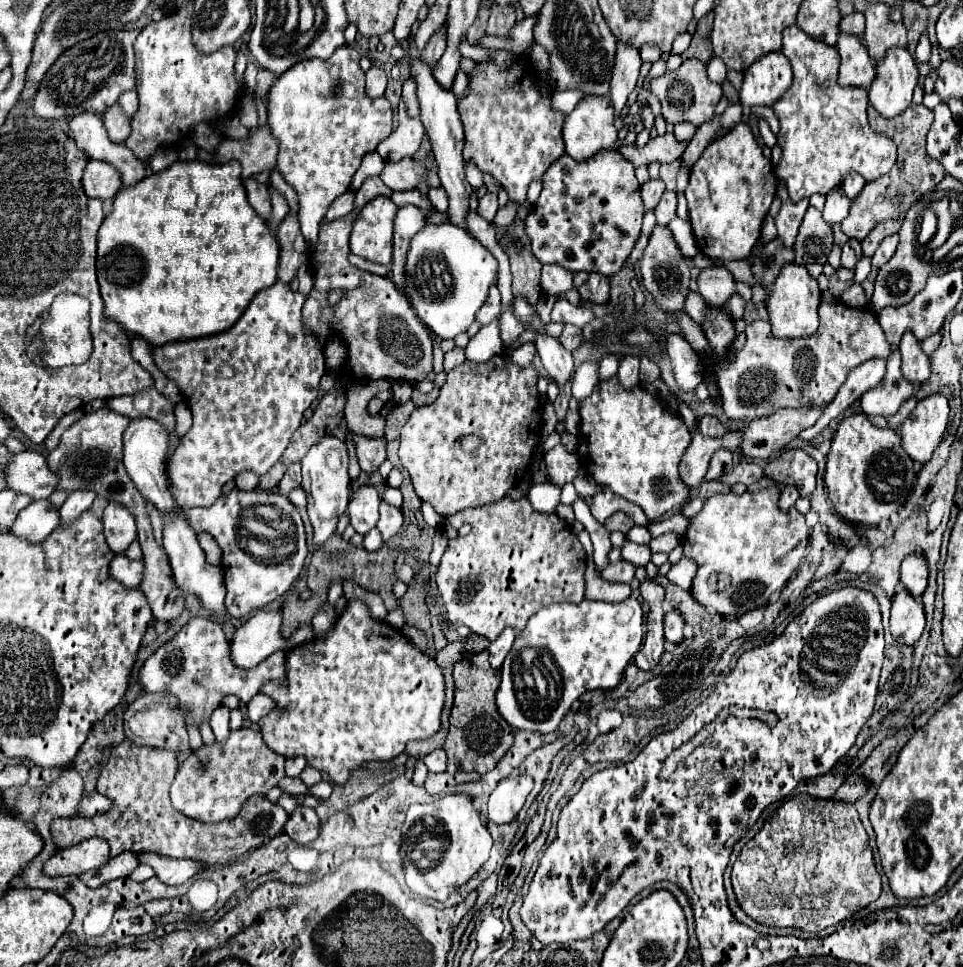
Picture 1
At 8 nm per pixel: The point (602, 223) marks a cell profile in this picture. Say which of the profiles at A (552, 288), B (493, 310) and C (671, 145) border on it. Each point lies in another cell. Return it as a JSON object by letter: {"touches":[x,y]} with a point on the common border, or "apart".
{"A":{"touches":[561,266]},"B":"apart","C":{"touches":[627,160]}}

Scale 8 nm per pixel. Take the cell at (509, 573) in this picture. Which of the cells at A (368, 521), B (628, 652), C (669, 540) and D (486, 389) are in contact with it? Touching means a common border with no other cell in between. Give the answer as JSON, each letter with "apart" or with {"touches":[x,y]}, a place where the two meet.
{"A":"apart","B":{"touches":[545,607]},"C":"apart","D":{"touches":[491,503]}}

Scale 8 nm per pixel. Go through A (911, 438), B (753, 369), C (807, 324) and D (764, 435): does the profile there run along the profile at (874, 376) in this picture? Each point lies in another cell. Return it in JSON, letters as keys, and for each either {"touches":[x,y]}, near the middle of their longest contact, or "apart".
{"A":"apart","B":{"touches":[848,376]},"C":"apart","D":{"touches":[812,424]}}

